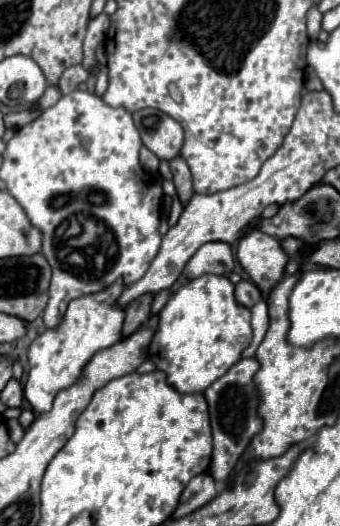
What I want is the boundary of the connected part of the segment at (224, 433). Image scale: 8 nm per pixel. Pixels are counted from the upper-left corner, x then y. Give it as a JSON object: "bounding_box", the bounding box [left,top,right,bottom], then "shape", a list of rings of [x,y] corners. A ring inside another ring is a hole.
{"bounding_box":[205,357,263,481],"shape":[[[255,357],[241,359],[221,379],[217,379],[215,383],[211,383],[205,389],[205,399],[209,403],[211,429],[213,429],[213,455],[211,455],[211,465],[209,465],[207,473],[215,481],[227,481],[229,479],[229,475],[233,473],[241,453],[245,453],[251,439],[263,427],[263,419],[259,417],[261,395],[259,395],[255,381],[253,381],[257,369],[259,369],[259,361]]]}

